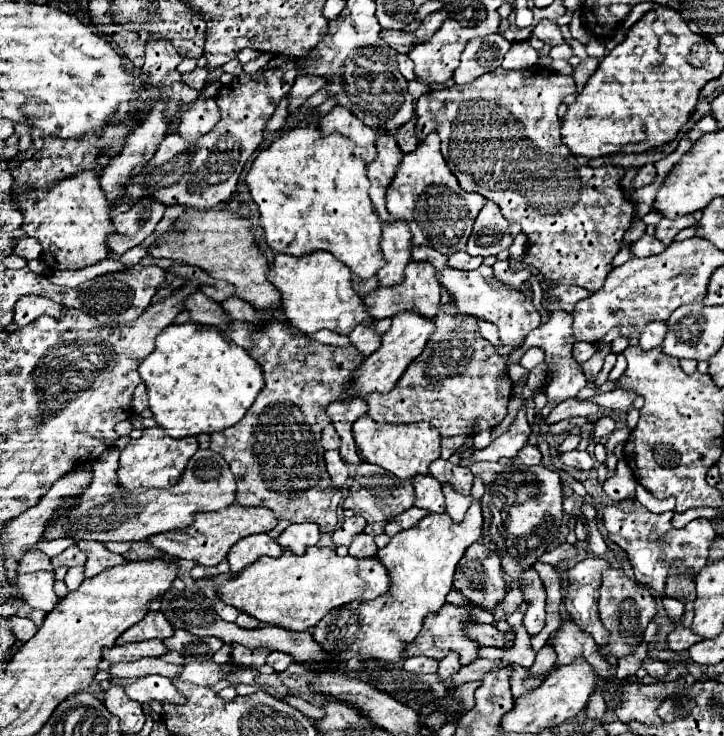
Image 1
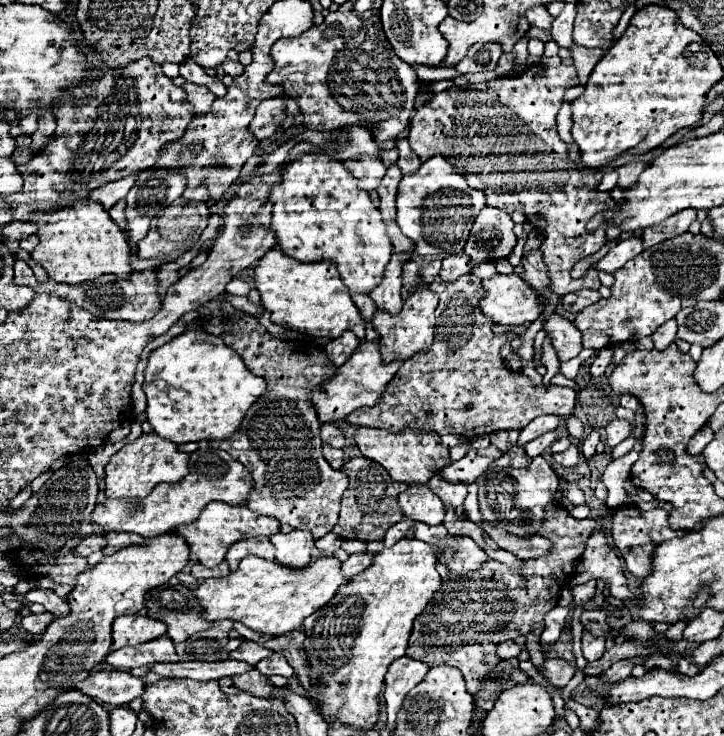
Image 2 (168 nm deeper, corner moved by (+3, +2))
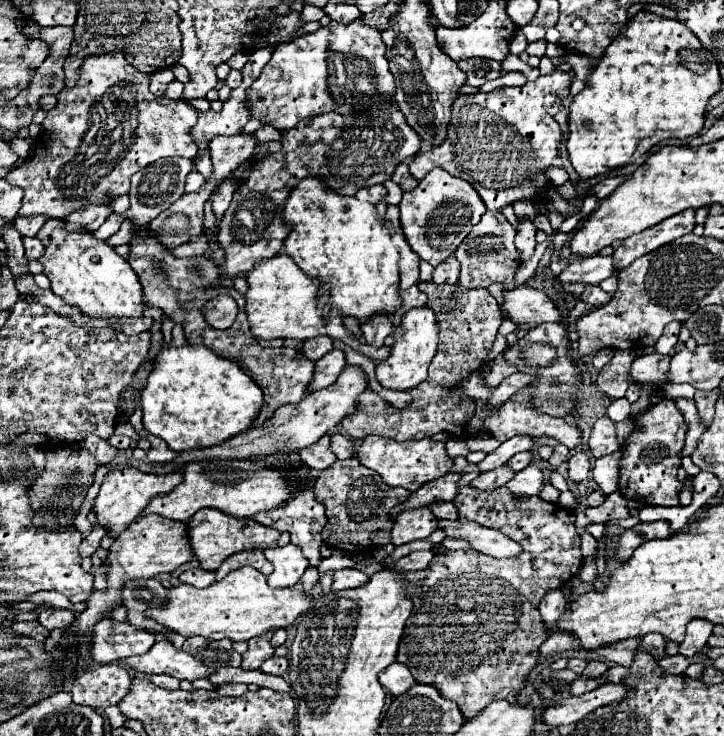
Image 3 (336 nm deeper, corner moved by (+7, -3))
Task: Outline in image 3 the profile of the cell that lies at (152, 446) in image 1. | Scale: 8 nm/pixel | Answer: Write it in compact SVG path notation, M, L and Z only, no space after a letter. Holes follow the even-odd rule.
M123 469L123 471L109 471L101 483L99 495L95 499L93 511L97 517L97 523L107 529L109 537L117 537L121 531L129 527L129 523L141 515L141 511L149 505L151 499L159 495L167 495L171 489L175 489L183 481L181 473L169 473L169 475L149 475L137 469Z

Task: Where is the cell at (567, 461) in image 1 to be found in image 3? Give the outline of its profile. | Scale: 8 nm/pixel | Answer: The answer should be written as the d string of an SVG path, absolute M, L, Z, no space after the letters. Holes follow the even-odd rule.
M555 445L555 449L553 449L553 455L549 457L549 465L553 467L553 469L557 469L561 463L565 463L569 459L569 449L565 447L565 445Z

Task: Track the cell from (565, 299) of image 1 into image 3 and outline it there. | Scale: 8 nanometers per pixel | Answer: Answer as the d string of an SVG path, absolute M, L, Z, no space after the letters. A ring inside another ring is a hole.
M585 285L585 291L581 293L581 301L599 307L599 305L607 305L607 301L611 299L611 293L605 293L601 287L593 287L593 285Z

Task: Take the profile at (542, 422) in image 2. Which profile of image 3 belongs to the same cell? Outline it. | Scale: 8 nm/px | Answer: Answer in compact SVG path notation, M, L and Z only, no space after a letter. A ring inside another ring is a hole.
M523 435L523 437L513 437L513 439L505 441L505 443L501 443L501 445L499 445L493 453L489 453L477 467L479 467L481 473L491 471L491 469L497 469L497 467L505 465L515 453L519 453L519 451L529 451L531 447L533 447L533 439L531 439L531 437L527 437L527 435Z

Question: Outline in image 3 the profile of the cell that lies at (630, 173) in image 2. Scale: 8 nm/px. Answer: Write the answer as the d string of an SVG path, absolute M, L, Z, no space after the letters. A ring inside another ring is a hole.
M609 177L609 179L603 179L601 183L597 183L597 185L591 187L591 193L593 193L597 199L605 199L605 197L609 197L609 195L623 183L623 179L625 179L625 177Z

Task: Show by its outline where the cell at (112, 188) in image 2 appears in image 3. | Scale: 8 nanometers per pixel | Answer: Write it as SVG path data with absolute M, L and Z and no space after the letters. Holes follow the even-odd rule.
M91 205L89 209L79 209L77 213L71 213L69 217L65 217L65 225L69 225L69 229L89 229L91 233L99 229L99 225L109 215L111 215L109 205Z

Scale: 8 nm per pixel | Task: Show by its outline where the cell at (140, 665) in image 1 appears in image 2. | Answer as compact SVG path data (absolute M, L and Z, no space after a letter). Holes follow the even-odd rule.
M225 660L225 662L173 662L173 664L151 664L151 672L169 678L193 678L193 680L219 680L239 672L253 670L245 662Z

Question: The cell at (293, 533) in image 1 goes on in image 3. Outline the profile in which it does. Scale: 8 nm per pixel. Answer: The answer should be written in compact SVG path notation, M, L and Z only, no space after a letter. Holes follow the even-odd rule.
M285 545L275 549L265 549L265 557L273 565L273 573L267 577L267 583L271 587L293 587L301 575L305 573L309 561L305 561L301 547L297 545Z

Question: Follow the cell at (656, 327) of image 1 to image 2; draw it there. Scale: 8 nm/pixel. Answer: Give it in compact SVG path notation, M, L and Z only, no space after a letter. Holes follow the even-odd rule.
M669 320L665 324L661 324L661 328L657 328L657 332L653 332L653 342L657 350L667 348L671 342L675 342L675 332L677 332L677 322Z

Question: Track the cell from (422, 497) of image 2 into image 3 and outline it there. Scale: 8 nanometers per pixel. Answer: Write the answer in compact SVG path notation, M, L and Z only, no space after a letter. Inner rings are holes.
M419 507L413 511L403 511L399 513L395 527L391 531L391 543L395 547L425 539L437 529L437 517L433 517L429 507Z

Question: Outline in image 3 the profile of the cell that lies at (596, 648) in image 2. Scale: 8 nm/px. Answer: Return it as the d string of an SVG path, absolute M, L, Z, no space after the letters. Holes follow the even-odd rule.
M591 661L587 667L585 667L585 671L583 671L583 675L585 677L589 677L589 679L597 679L597 677L601 677L603 673L607 673L607 663L601 663L601 661Z

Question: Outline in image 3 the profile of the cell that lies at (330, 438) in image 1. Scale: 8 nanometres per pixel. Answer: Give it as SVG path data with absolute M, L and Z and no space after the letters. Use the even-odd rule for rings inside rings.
M335 433L331 435L331 449L333 453L339 457L339 459L351 459L355 455L355 445L349 437L341 435L341 433Z

